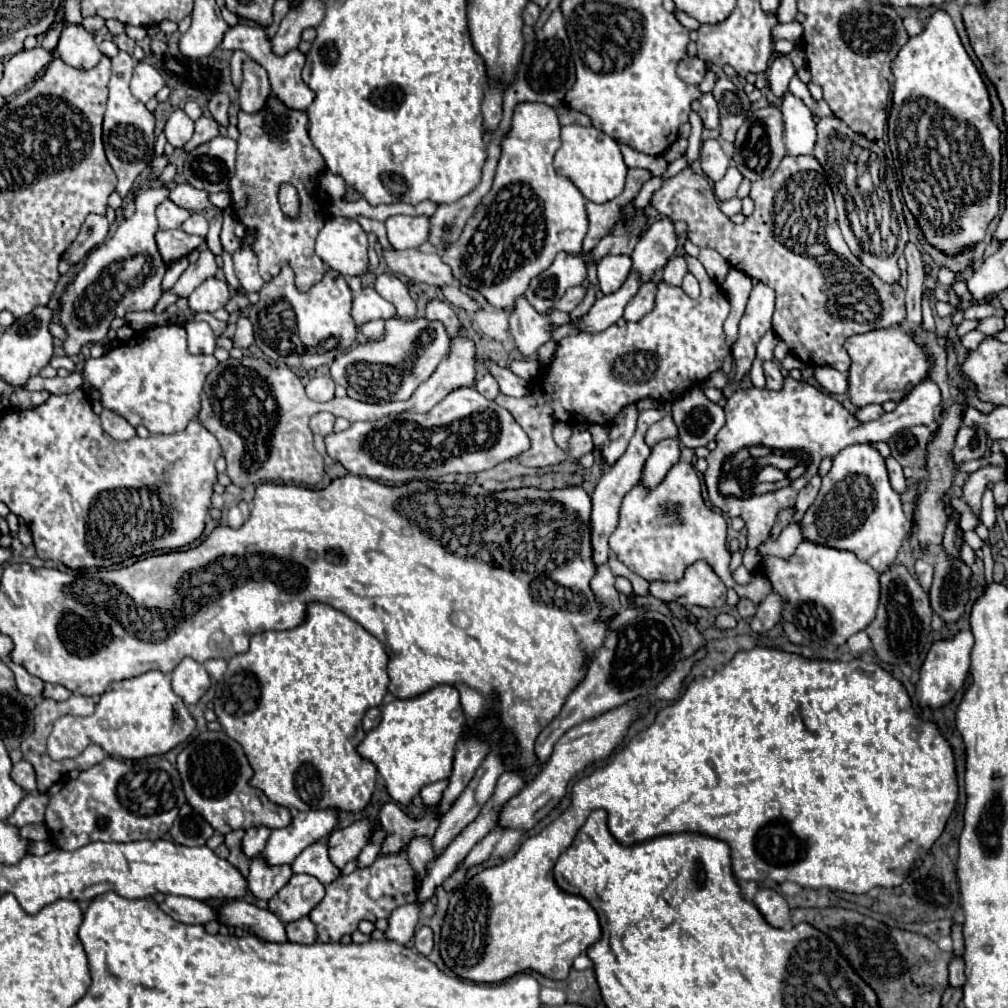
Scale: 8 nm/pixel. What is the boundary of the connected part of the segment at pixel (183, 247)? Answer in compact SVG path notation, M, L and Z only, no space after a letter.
M157 230L155 234L155 242L159 248L159 254L165 262L165 266L169 268L175 260L187 256L191 250L195 250L203 238L201 236L191 236L183 230Z

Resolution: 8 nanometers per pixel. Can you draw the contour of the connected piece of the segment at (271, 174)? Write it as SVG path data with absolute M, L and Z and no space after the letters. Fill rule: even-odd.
M271 94L265 106L255 112L239 112L239 150L237 172L227 184L227 192L233 200L237 220L245 226L245 236L253 236L255 242L247 244L257 260L259 274L265 282L275 278L283 266L291 266L295 272L295 286L299 292L307 292L313 284L323 280L327 266L315 254L313 244L319 230L325 224L323 202L317 196L317 176L325 170L325 160L311 144L307 134L307 114L303 110L287 108L275 94ZM281 184L293 184L301 196L299 220L287 220L279 208L277 192Z

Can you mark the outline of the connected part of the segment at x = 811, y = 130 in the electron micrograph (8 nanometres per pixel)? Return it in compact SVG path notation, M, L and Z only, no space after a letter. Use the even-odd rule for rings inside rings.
M791 92L783 96L783 140L787 146L787 152L791 156L803 156L803 154L813 154L815 146L815 122L811 110L795 98Z

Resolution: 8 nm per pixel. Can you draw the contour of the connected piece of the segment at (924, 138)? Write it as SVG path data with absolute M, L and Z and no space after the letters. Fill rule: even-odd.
M937 10L929 18L923 34L909 38L909 42L899 50L893 64L893 76L889 148L893 150L903 200L927 244L935 246L945 256L957 256L963 250L975 248L983 240L989 222L999 212L1001 132L991 118L989 90L977 66L965 52L949 14L943 10Z

